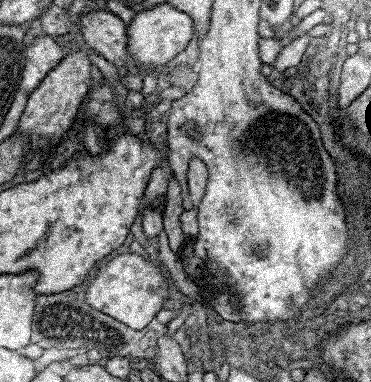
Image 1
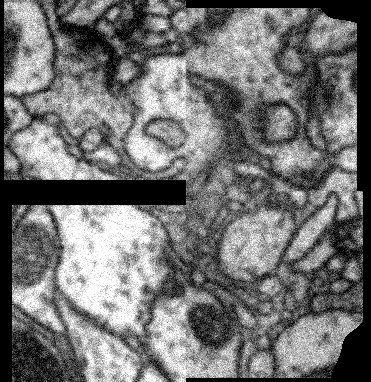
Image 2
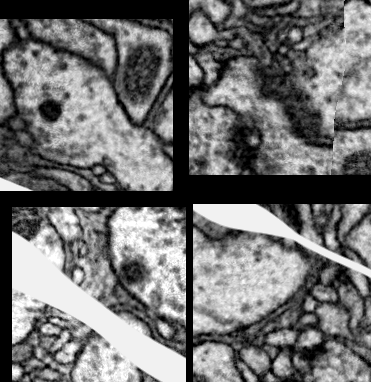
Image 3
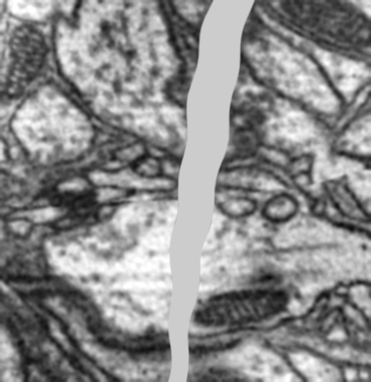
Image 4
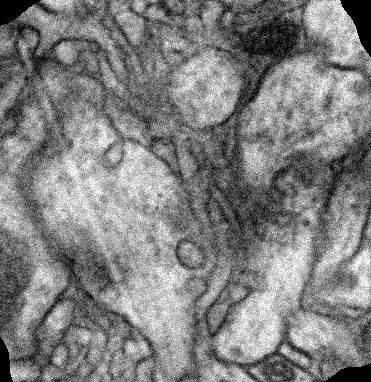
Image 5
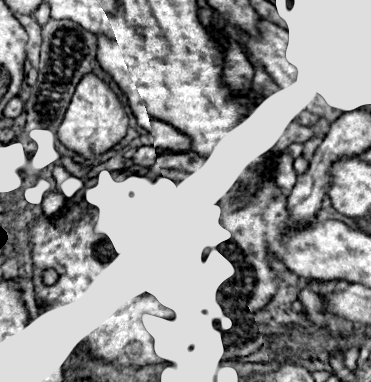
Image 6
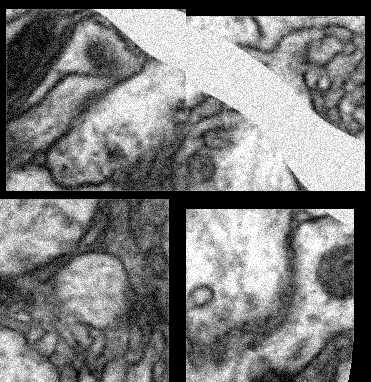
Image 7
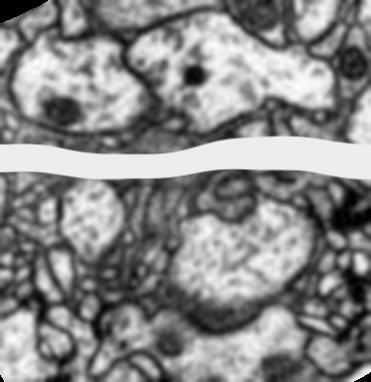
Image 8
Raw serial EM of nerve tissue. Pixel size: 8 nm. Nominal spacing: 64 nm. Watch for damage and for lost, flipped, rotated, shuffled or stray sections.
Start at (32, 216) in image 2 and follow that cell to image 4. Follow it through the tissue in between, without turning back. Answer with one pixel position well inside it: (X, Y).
(349, 75)

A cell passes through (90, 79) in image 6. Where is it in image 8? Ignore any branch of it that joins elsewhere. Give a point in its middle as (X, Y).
(93, 213)

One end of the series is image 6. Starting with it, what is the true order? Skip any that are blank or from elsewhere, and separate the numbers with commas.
6, 1, 4, 5, 7, 3, 8, 2

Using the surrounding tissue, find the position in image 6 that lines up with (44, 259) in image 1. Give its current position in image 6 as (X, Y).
(116, 15)

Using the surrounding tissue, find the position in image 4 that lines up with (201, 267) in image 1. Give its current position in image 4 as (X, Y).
(64, 195)

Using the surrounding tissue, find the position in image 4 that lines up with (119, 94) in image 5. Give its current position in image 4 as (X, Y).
(59, 212)

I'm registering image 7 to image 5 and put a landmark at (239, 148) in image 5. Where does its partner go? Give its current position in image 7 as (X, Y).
(91, 222)

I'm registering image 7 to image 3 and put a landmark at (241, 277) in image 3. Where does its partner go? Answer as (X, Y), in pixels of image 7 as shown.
(251, 185)

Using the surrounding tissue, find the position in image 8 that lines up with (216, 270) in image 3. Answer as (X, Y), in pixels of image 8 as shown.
(244, 237)

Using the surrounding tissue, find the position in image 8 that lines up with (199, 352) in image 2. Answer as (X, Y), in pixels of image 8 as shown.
(45, 86)

